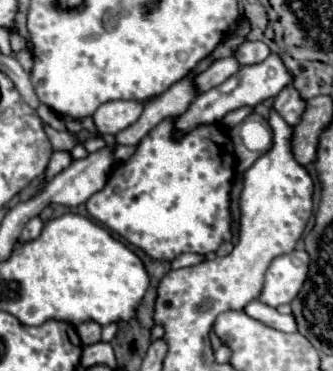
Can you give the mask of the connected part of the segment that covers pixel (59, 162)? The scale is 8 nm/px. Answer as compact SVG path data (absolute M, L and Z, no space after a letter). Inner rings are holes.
M53 152L49 168L47 168L47 180L51 180L61 170L65 170L69 164L71 164L71 154L69 152Z

